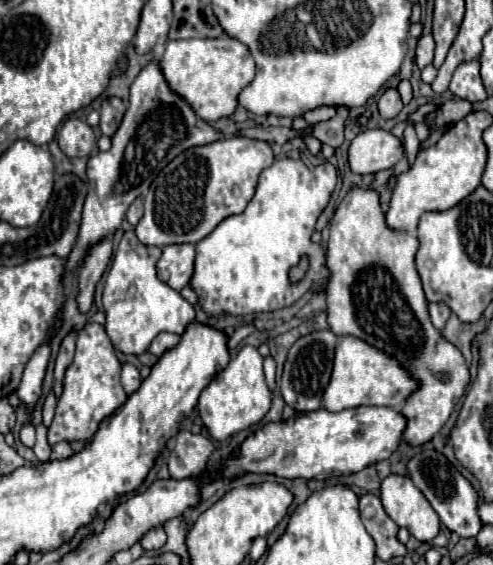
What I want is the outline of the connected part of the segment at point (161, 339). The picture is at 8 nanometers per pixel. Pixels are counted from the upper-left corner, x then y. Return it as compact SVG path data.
M163 332L163 334L159 334L159 336L151 342L149 352L151 352L151 354L155 354L155 356L163 356L167 350L175 348L175 346L179 344L179 340L181 340L181 336L171 334L171 332Z

